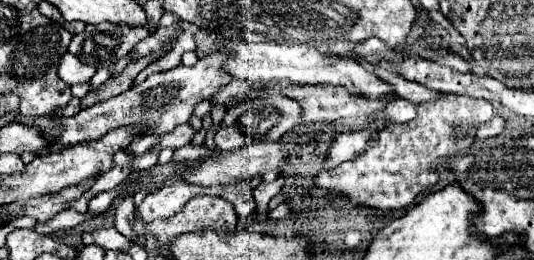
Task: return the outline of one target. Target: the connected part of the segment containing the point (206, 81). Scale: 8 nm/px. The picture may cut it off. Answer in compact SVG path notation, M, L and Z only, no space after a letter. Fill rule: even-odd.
M214 53L210 57L200 59L194 67L176 67L166 73L154 73L150 75L144 83L138 87L128 89L126 93L120 93L114 99L102 101L90 109L82 109L74 117L16 117L16 123L36 123L48 143L62 143L62 145L76 145L76 143L86 143L86 141L96 141L108 131L116 127L126 127L126 125L142 125L148 123L150 135L162 135L170 133L174 125L188 123L196 103L200 99L210 99L222 85L228 85L232 77L222 69L222 55Z

